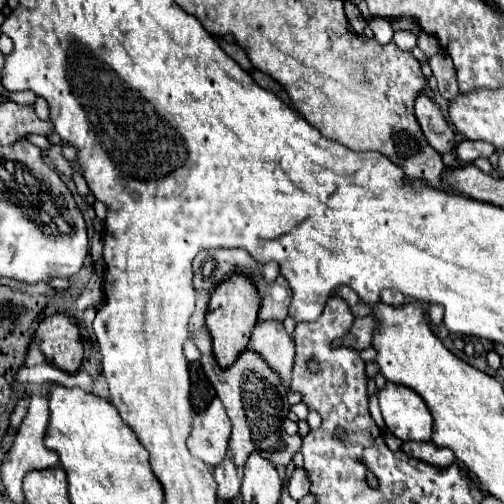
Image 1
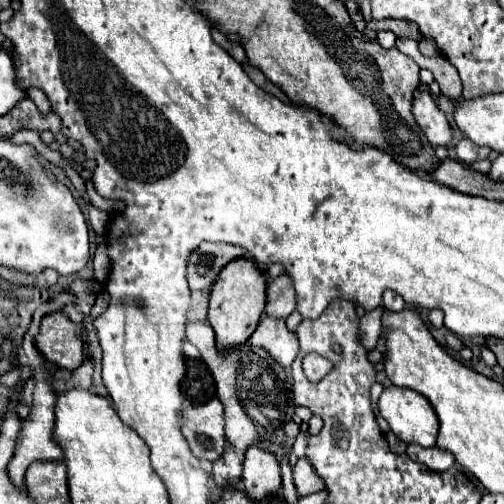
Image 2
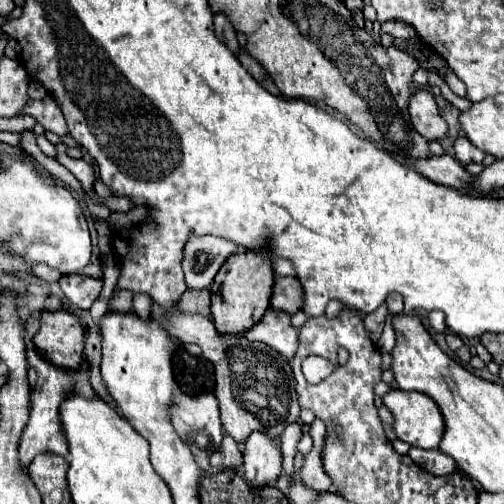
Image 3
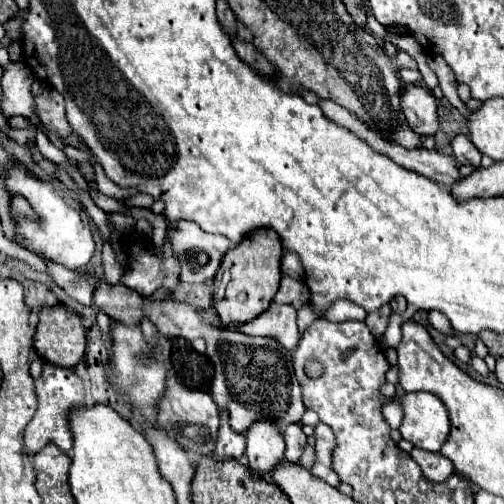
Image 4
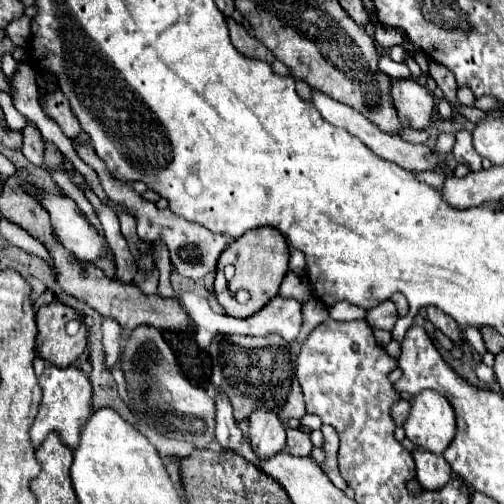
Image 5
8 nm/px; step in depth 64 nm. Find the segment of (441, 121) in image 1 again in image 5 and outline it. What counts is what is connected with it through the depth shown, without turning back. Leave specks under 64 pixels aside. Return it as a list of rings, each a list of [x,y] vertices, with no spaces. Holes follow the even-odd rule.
[[[394,80],[392,98],[404,126],[426,130],[432,124],[434,98],[416,80]]]

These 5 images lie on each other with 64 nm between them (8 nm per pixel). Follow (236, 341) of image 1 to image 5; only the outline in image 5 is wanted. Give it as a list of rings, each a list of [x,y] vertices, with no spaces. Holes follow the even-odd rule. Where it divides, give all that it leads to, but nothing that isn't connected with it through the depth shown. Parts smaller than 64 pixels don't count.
[[[270,226],[256,228],[252,232],[242,234],[238,240],[234,240],[224,250],[224,256],[220,256],[220,264],[216,270],[214,296],[228,316],[248,318],[248,316],[256,314],[258,310],[262,310],[278,294],[278,288],[280,288],[286,272],[288,272],[288,246],[286,246],[284,236],[280,236],[280,232],[276,232]],[[228,266],[232,266],[232,270],[234,270],[234,274],[230,278],[226,276]],[[238,290],[248,290],[248,302],[244,302],[244,304],[238,302],[238,298],[236,298]]]

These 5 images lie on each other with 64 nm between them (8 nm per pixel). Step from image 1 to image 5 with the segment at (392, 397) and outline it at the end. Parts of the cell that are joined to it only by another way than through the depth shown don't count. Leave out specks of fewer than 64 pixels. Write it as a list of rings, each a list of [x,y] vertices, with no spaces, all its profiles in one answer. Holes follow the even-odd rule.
[[[424,390],[416,394],[410,400],[410,414],[404,422],[404,432],[418,448],[442,454],[456,432],[452,406],[438,392]]]

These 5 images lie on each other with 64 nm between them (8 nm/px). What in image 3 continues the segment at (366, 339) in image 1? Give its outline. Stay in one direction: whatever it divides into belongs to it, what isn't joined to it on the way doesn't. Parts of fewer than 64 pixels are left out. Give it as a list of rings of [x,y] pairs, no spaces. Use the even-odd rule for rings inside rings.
[[[382,304],[382,306],[376,308],[374,312],[366,314],[366,318],[364,318],[364,328],[366,328],[366,332],[368,332],[368,336],[370,336],[370,340],[372,340],[374,344],[378,342],[382,330],[384,330],[384,320],[386,320],[386,316],[388,316],[388,308],[386,308],[386,304]]]

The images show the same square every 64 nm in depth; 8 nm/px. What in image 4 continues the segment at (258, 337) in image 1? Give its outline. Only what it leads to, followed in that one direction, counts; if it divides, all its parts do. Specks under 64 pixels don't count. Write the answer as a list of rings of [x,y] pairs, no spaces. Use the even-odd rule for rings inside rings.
[[[272,302],[270,308],[260,314],[260,318],[234,328],[248,336],[272,338],[288,352],[296,348],[300,338],[300,332],[296,326],[296,310],[288,304],[276,304],[276,302]]]

